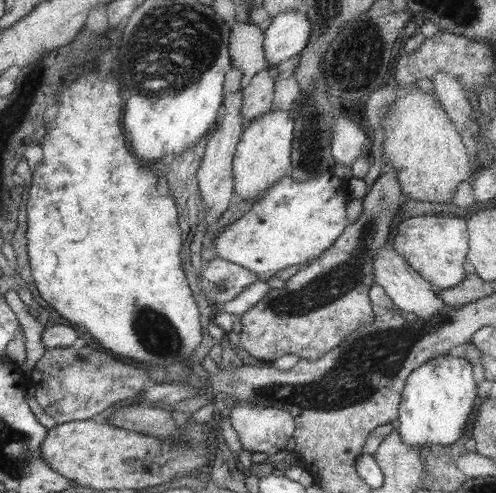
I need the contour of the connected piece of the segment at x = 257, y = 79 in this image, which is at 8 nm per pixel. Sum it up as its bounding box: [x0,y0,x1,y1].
[242,67,274,126]

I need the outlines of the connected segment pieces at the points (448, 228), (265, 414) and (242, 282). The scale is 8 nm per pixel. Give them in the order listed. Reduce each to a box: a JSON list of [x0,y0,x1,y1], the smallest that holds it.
[[392,213,469,290],[229,402,296,456],[200,257,258,303]]

